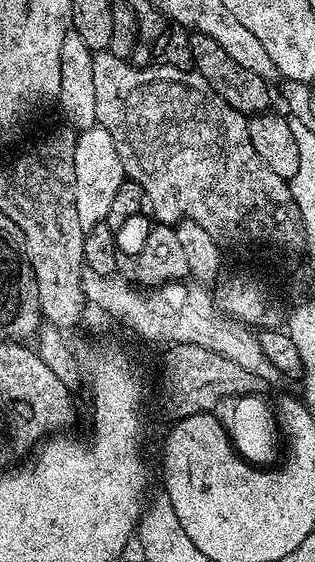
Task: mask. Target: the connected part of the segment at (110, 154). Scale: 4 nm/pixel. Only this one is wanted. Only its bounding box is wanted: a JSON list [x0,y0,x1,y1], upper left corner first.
[73,125,126,232]

